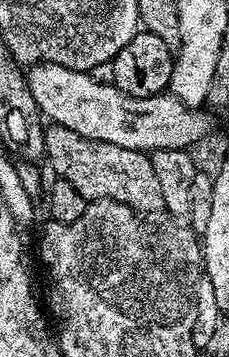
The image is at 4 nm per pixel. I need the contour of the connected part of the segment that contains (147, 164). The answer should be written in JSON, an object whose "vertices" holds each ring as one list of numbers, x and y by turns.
{"vertices":[[49,125,44,132,44,152,46,162,52,165,52,174,62,180,70,180,78,192,86,199,109,198,125,202,128,207,141,216,161,213,164,210,162,200,162,188,158,185,158,175,154,173,154,164,151,157,145,151,131,150,130,148,118,148,118,144,106,144,95,142,89,138,78,136,78,132,70,132,65,126]]}

